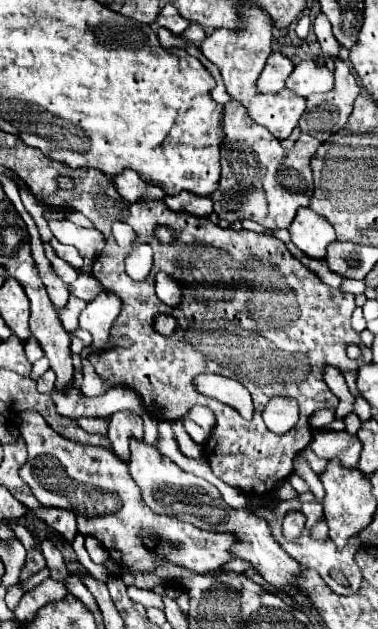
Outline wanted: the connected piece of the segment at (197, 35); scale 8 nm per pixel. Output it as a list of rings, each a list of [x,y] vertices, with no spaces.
[[[191,24],[183,34],[181,34],[181,38],[185,38],[185,40],[189,40],[189,42],[193,42],[195,46],[201,46],[203,44],[203,40],[207,38],[207,34],[205,34],[205,30],[201,28],[201,26],[197,26],[197,24]]]

